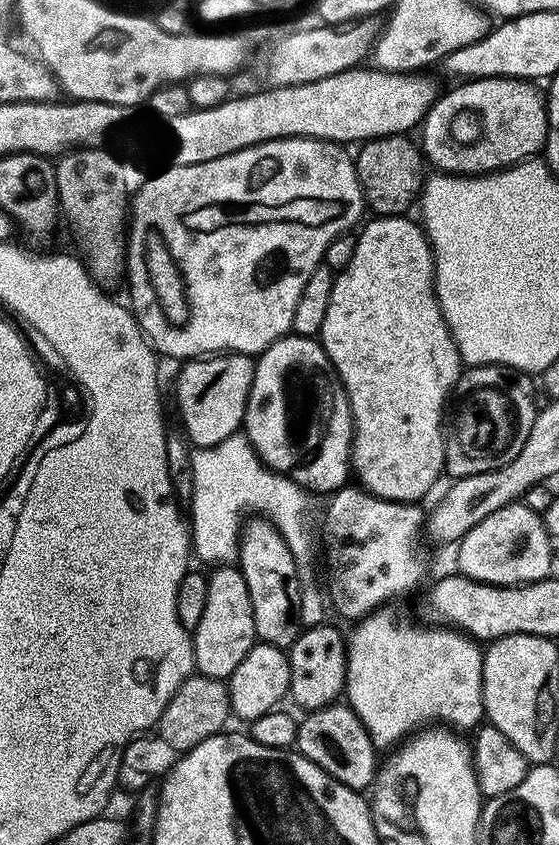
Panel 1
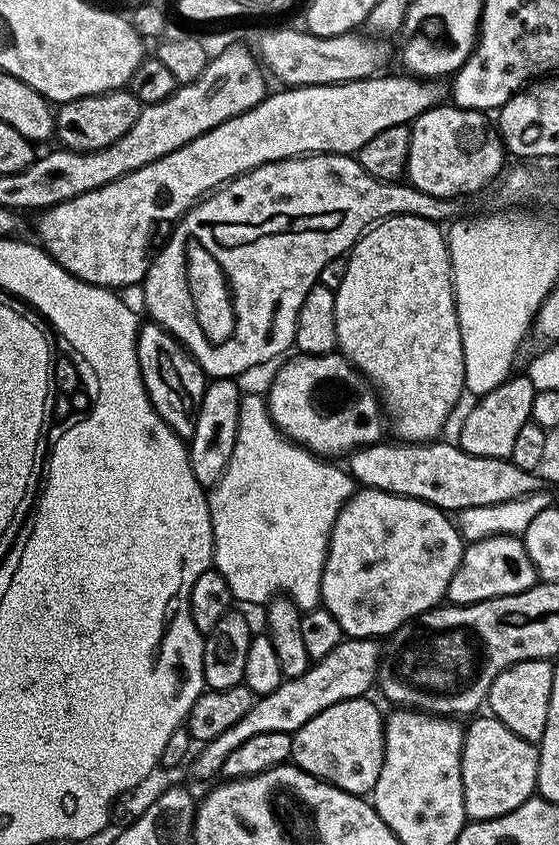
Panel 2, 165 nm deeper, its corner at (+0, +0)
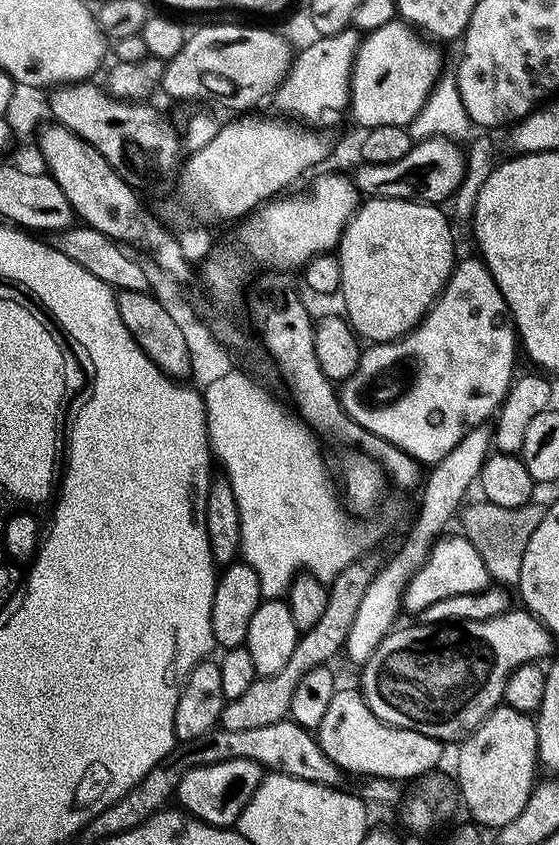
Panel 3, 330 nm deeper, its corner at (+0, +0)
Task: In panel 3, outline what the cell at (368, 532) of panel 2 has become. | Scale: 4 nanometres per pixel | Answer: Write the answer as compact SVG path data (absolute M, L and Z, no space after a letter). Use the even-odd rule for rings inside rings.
M444 534L430 550L425 564L410 578L404 590L402 608L405 613L408 611L423 614L430 606L434 606L434 602L442 602L442 598L483 592L489 584L489 572L482 560L482 554L463 534Z

